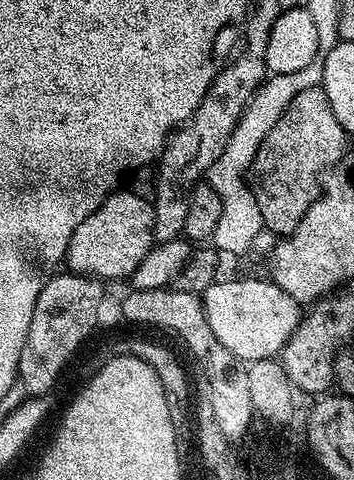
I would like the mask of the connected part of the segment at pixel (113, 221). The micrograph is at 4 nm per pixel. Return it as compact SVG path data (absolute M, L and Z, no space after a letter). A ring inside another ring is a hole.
M129 188L116 190L92 214L85 216L81 224L77 224L77 232L73 232L67 245L66 269L73 274L86 274L88 278L100 280L130 279L137 264L145 260L156 243L153 236L154 215L152 203L141 200L141 196Z

